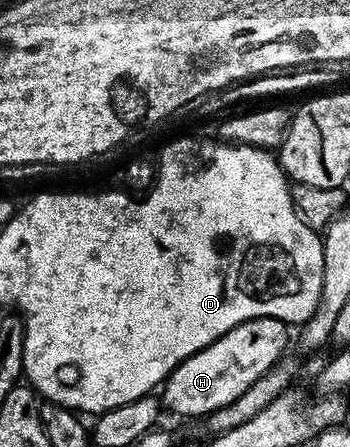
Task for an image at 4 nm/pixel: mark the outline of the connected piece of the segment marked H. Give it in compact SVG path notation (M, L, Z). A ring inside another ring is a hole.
M253 318L241 322L170 373L160 394L165 409L194 418L197 414L205 416L232 404L232 400L244 396L260 376L279 365L281 358L278 357L286 350L286 330L287 323L275 318Z

